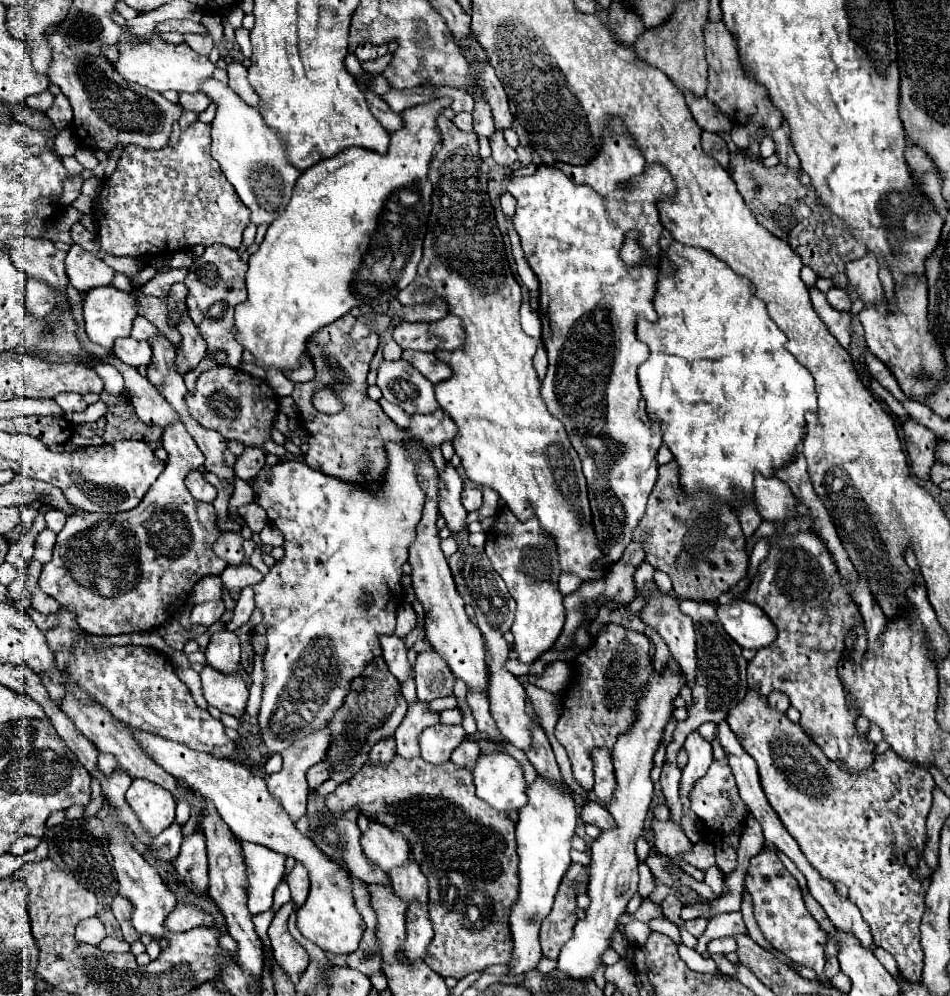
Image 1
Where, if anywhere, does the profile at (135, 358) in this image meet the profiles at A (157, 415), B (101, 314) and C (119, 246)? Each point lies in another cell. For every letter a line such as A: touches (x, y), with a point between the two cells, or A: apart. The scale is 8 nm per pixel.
A: touches (121, 361)
B: touches (119, 338)
C: apart

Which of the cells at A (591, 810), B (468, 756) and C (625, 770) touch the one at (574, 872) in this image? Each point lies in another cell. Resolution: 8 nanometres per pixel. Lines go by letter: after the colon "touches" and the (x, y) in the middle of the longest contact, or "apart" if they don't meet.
A: apart
B: apart
C: touches (567, 940)

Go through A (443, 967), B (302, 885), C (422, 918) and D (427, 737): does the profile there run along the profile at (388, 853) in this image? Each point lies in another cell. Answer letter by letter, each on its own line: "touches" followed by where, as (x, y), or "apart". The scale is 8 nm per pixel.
A: touches (382, 823)
B: apart
C: apart
D: apart

